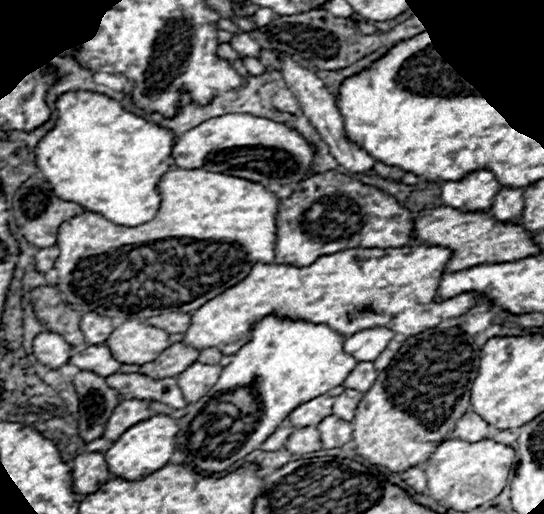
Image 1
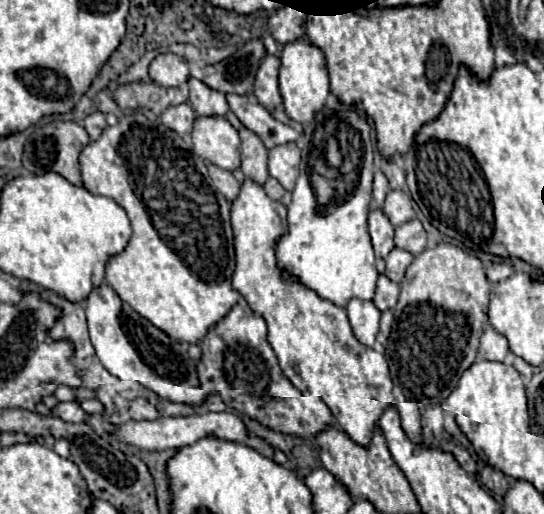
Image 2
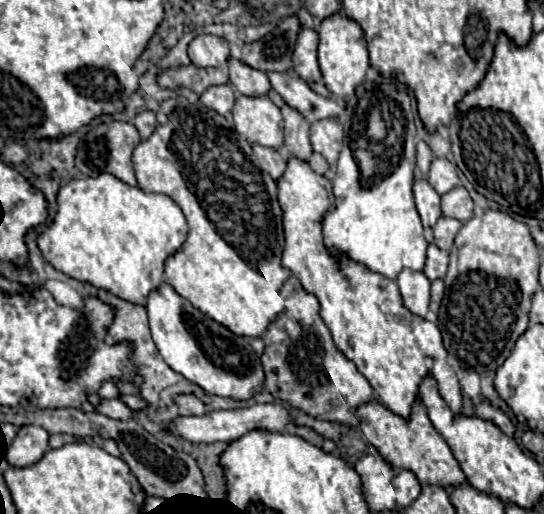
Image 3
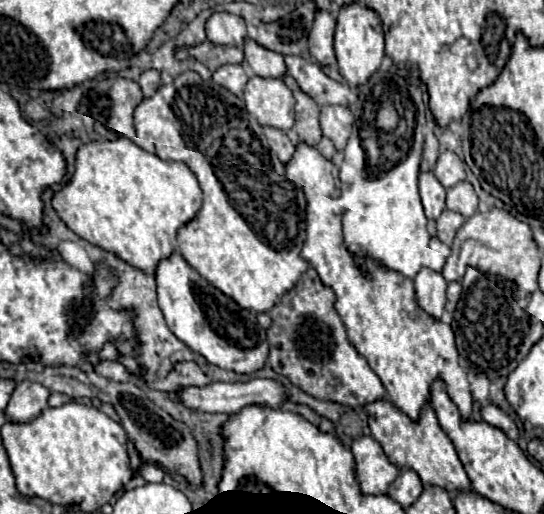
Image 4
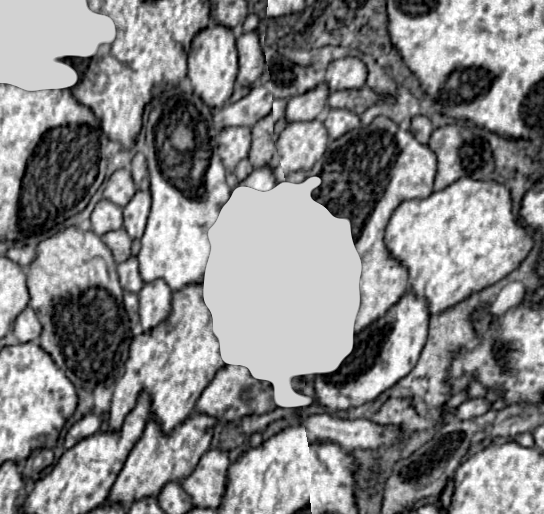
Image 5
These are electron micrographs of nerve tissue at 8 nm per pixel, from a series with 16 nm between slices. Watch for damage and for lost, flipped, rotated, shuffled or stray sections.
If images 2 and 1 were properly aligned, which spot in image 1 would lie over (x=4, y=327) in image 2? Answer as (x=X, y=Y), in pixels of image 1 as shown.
(x=147, y=60)

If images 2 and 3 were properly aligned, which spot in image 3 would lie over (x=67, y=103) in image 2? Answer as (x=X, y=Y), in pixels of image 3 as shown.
(x=116, y=101)

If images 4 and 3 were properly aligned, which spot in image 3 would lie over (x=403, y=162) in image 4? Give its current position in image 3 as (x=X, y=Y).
(x=395, y=173)

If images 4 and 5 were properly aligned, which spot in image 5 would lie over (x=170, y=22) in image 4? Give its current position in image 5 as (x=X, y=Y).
(x=402, y=67)

